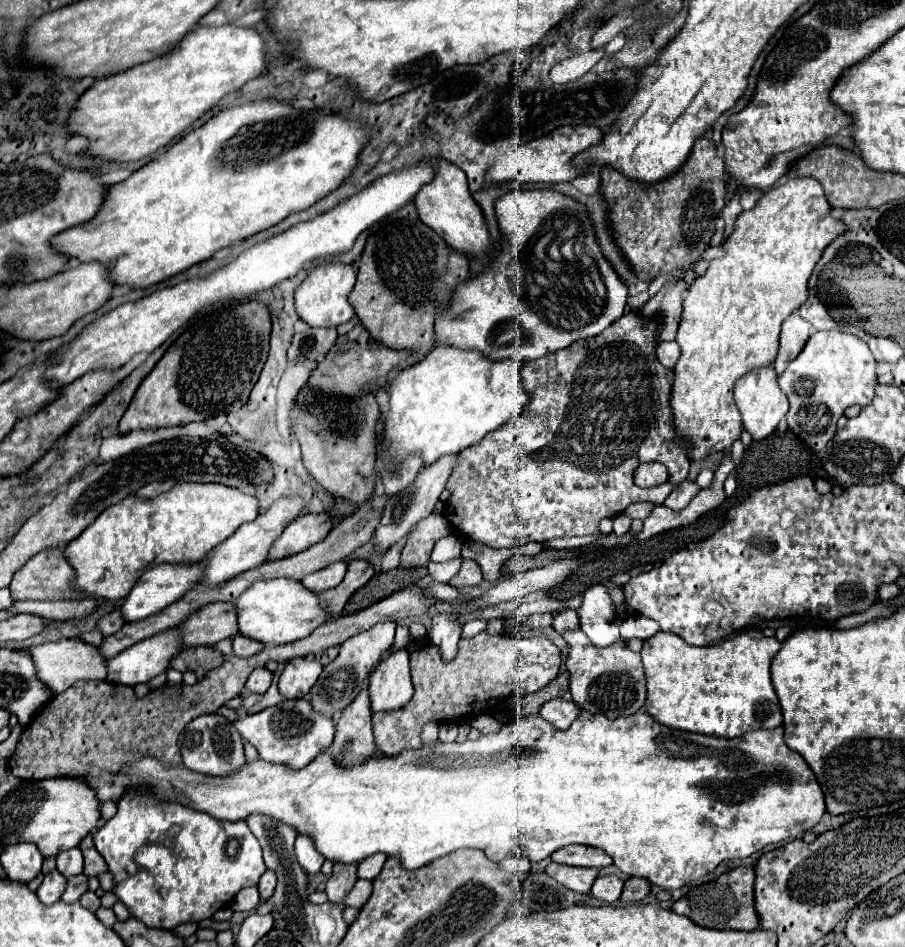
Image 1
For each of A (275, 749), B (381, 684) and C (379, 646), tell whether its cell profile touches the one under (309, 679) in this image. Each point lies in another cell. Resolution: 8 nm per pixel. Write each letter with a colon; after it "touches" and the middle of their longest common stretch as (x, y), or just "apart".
A: touches (296, 698)
B: apart
C: touches (316, 682)

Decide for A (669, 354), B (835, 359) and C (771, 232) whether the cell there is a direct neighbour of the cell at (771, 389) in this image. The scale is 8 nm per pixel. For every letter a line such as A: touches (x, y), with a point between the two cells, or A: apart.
A: apart
B: touches (784, 394)
C: touches (733, 390)

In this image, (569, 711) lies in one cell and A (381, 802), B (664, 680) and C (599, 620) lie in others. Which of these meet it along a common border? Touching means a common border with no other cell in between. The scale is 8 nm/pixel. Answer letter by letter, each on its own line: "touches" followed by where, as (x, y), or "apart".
A: touches (554, 725)
B: apart
C: apart

